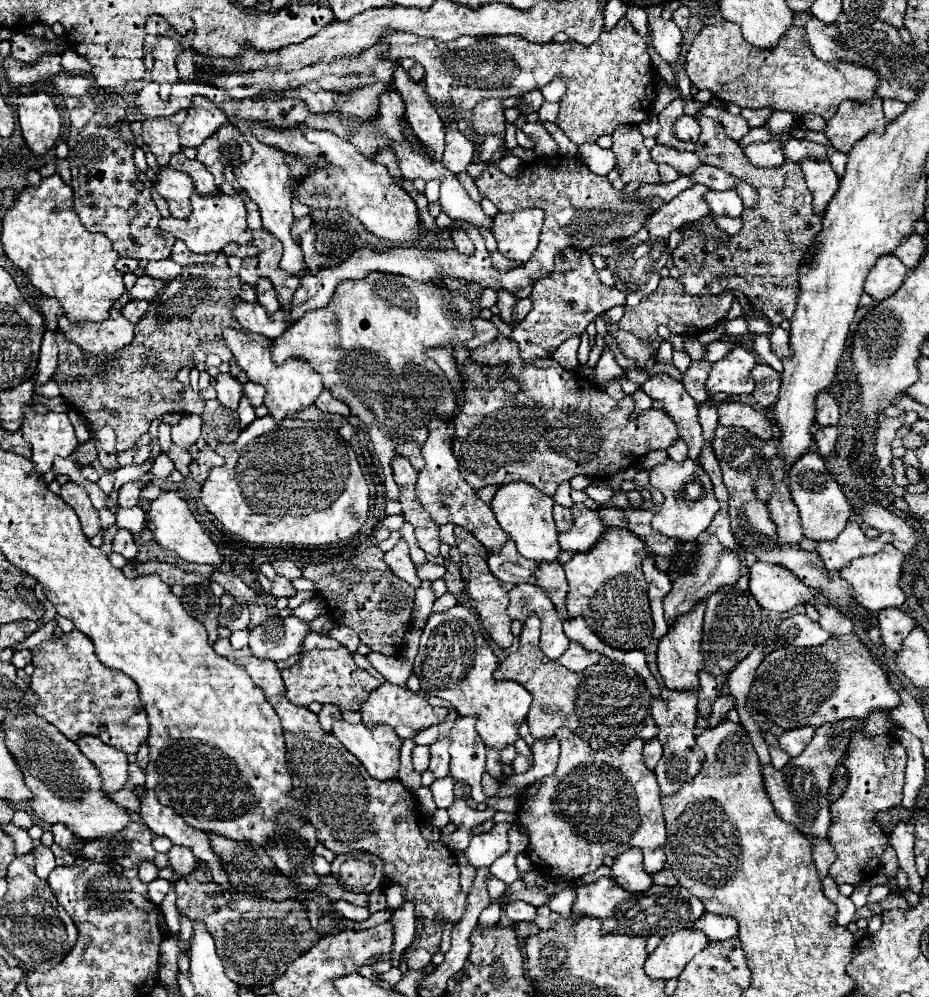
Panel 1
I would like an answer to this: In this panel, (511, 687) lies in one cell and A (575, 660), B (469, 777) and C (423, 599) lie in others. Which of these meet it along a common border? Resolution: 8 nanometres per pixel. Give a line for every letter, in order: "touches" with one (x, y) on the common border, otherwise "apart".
A: apart
B: touches (475, 727)
C: touches (426, 620)

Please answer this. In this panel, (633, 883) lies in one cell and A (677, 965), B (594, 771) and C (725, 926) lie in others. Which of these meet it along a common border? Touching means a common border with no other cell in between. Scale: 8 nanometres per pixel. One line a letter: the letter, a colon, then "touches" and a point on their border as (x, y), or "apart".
A: apart
B: touches (642, 855)
C: apart

